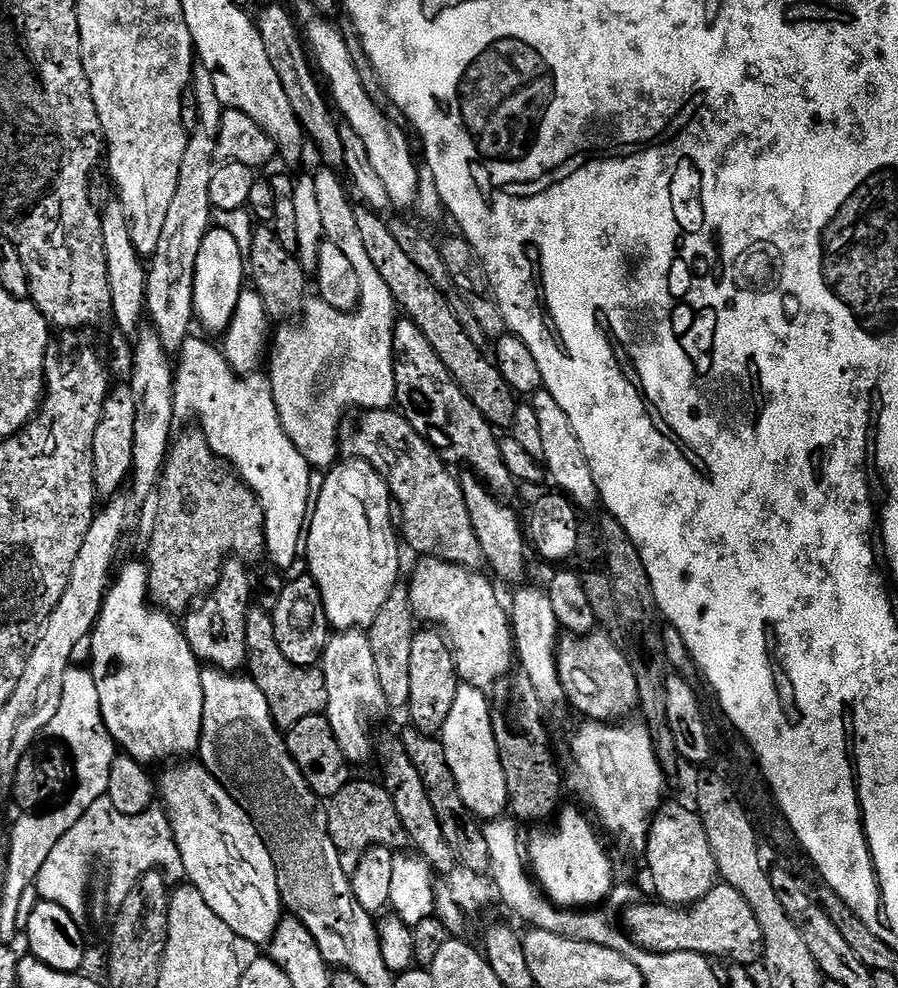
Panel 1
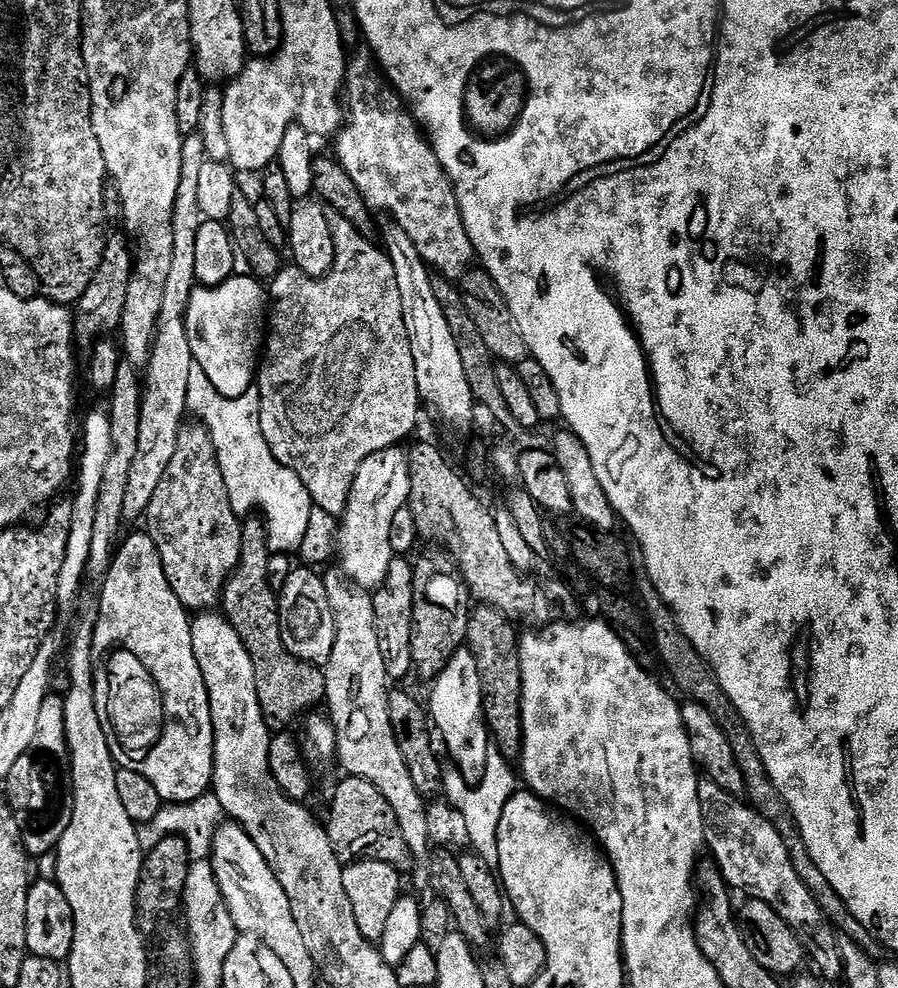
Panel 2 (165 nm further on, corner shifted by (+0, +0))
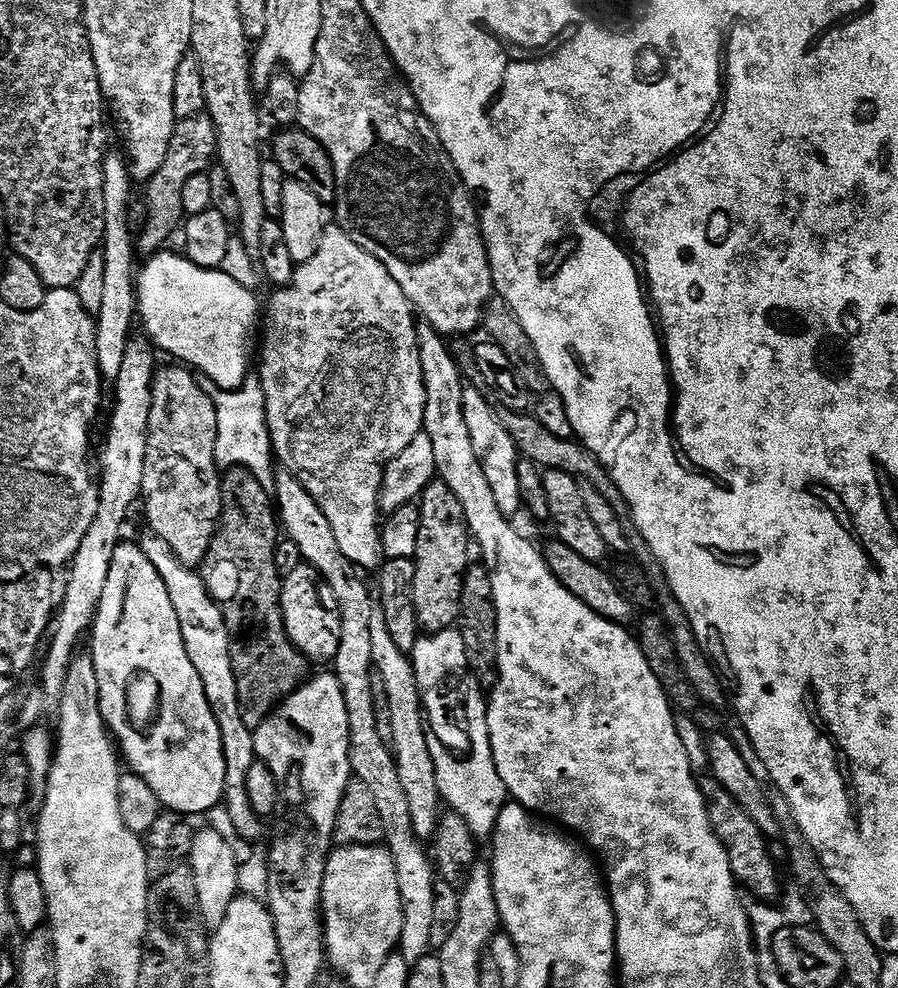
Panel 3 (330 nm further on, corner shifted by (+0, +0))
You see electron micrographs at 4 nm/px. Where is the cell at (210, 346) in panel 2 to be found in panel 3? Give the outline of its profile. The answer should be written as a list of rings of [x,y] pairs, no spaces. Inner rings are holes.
[[[161,250],[151,257],[141,272],[139,269],[138,279],[135,281],[138,320],[141,325],[144,323],[144,328],[148,331],[147,339],[161,353],[169,352],[176,359],[173,361],[195,370],[201,377],[209,376],[216,383],[217,389],[231,390],[244,387],[245,380],[250,376],[248,367],[251,364],[253,367],[254,364],[252,335],[255,332],[257,335],[258,317],[262,312],[261,305],[260,308],[256,305],[256,296],[251,292],[253,289],[215,268],[198,266],[188,259],[187,255],[175,256],[168,251]]]

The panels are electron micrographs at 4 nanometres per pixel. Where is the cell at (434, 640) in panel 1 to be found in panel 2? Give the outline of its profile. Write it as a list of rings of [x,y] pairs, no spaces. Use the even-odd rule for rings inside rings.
[[[429,547],[429,552],[414,567],[414,614],[412,615],[412,667],[415,675],[420,675],[427,682],[435,681],[440,671],[450,662],[450,658],[458,649],[465,647],[468,638],[468,618],[470,615],[470,593],[464,581],[460,579],[455,560],[439,547]]]

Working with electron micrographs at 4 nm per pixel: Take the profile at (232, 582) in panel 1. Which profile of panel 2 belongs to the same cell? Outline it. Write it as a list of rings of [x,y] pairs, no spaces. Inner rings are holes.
[[[185,422],[181,425],[178,444],[174,446],[174,458],[170,458],[170,464],[166,466],[166,472],[162,474],[158,488],[150,498],[150,506],[146,513],[147,520],[148,537],[154,542],[154,546],[158,546],[158,554],[162,558],[162,566],[166,570],[170,590],[178,594],[178,602],[182,602],[189,610],[215,609],[221,603],[224,586],[229,576],[240,561],[244,529],[241,517],[236,515],[234,507],[231,506],[230,494],[227,493],[226,482],[218,466],[212,439],[203,424]]]

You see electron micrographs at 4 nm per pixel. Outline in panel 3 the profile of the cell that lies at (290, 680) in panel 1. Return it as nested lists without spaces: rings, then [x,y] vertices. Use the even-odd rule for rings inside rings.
[[[230,468],[223,473],[220,481],[222,486],[222,494],[224,501],[222,502],[222,514],[220,522],[216,525],[216,533],[210,542],[210,550],[208,556],[204,559],[202,565],[202,575],[204,584],[208,587],[208,592],[213,600],[220,605],[224,621],[228,627],[228,632],[232,636],[232,669],[234,670],[234,678],[238,682],[238,702],[242,710],[242,722],[246,722],[246,726],[250,729],[255,729],[264,721],[275,708],[279,708],[283,704],[287,696],[292,696],[300,689],[300,685],[309,679],[310,661],[297,650],[290,642],[290,638],[286,634],[286,626],[284,625],[284,615],[282,614],[282,606],[280,605],[280,589],[282,587],[282,577],[278,566],[274,566],[274,554],[276,553],[276,541],[278,539],[278,512],[274,507],[273,497],[270,495],[269,489],[262,486],[262,482],[258,482],[258,478],[254,478],[254,474],[250,474],[250,470],[245,468]]]

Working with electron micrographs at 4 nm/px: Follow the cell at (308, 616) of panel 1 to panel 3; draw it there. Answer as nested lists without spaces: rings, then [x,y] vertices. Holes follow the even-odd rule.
[[[287,538],[276,541],[274,566],[278,566],[282,580],[280,605],[284,615],[286,634],[290,642],[313,665],[335,661],[342,638],[342,622],[335,607],[324,605],[325,593],[319,572],[304,563],[304,555],[298,550],[298,542]],[[320,588],[321,592],[320,593]],[[324,595],[324,596],[323,596]]]

